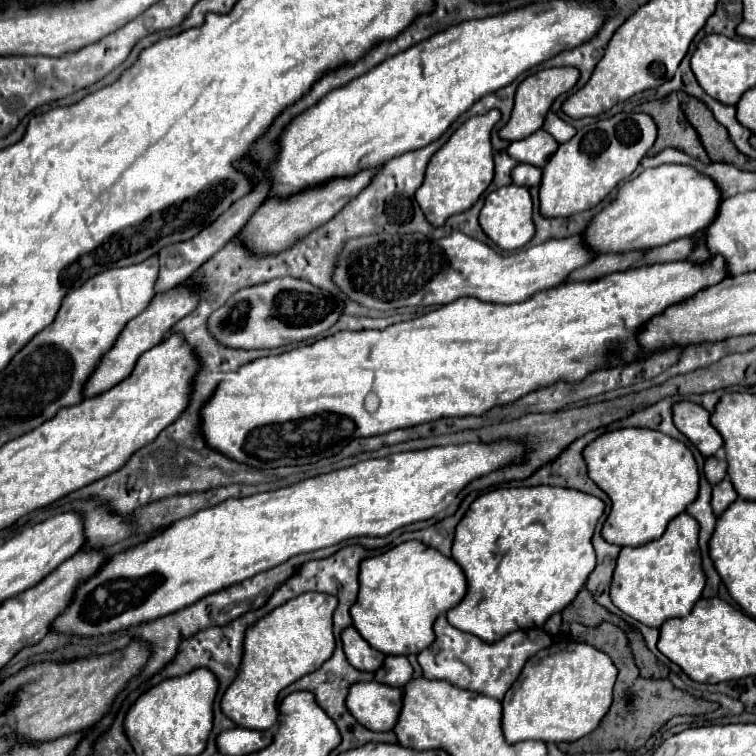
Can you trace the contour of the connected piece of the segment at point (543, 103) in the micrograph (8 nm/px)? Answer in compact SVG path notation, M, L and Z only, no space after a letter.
M550 68L550 70L540 70L532 76L528 76L516 90L516 104L514 104L514 110L512 110L512 118L500 130L500 138L508 140L508 142L514 142L514 140L526 138L526 136L534 134L536 130L540 130L542 124L544 124L544 116L548 114L554 100L560 94L570 92L576 86L578 78L580 78L580 72L576 68Z

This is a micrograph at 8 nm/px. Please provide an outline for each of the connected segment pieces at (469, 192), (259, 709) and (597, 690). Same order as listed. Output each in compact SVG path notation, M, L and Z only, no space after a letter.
M466 120L450 136L450 140L432 156L426 170L426 180L416 192L416 202L426 214L426 220L434 228L440 228L450 216L470 210L476 204L476 200L484 194L484 190L490 186L492 178L494 178L492 144L490 140L484 140L480 132L472 132Z
M306 592L272 610L246 630L244 660L238 678L222 698L222 712L242 728L268 730L278 722L278 694L306 674L316 672L336 648L334 616L336 596Z
M556 640L556 644L548 650L538 652L532 656L532 660L526 662L522 674L512 684L512 688L504 696L504 710L502 710L502 730L504 738L510 744L524 742L524 740L540 740L540 742L576 742L596 730L596 726L602 722L602 718L608 714L612 704L612 688L616 684L618 670L608 654L602 650L590 646L590 644L578 644L578 642L562 642Z

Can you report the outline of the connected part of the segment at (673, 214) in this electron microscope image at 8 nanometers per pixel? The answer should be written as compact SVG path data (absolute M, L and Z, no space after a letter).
M670 164L644 170L632 182L626 182L616 200L612 200L584 230L586 242L598 254L626 252L638 248L656 248L698 230L706 230L722 204L720 188L702 172L688 164Z

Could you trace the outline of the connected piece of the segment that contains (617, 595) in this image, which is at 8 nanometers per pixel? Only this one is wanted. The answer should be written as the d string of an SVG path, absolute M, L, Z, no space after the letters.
M680 514L666 532L644 546L622 548L612 576L610 598L630 618L650 628L660 628L670 618L684 618L702 598L706 576L698 550L700 524L690 514Z

